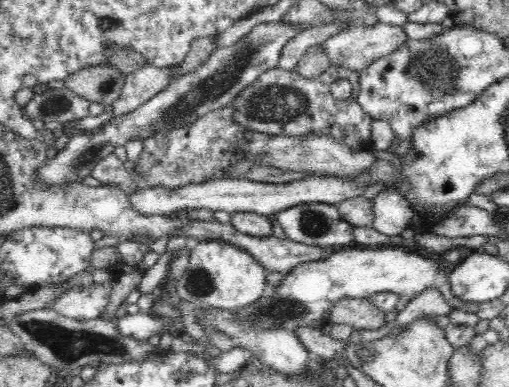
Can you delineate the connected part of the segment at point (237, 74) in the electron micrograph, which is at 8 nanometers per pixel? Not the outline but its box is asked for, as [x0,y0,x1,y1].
[37,20,305,186]

